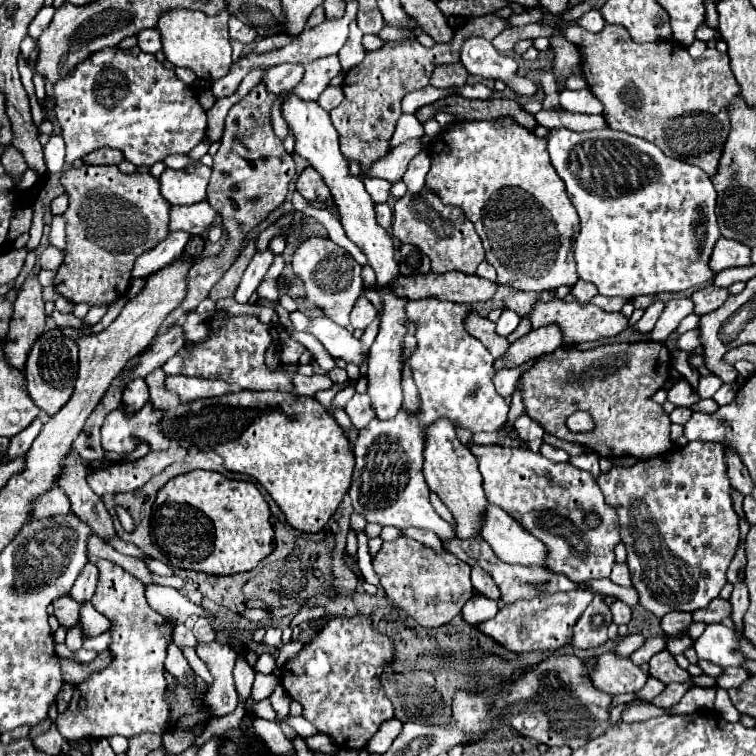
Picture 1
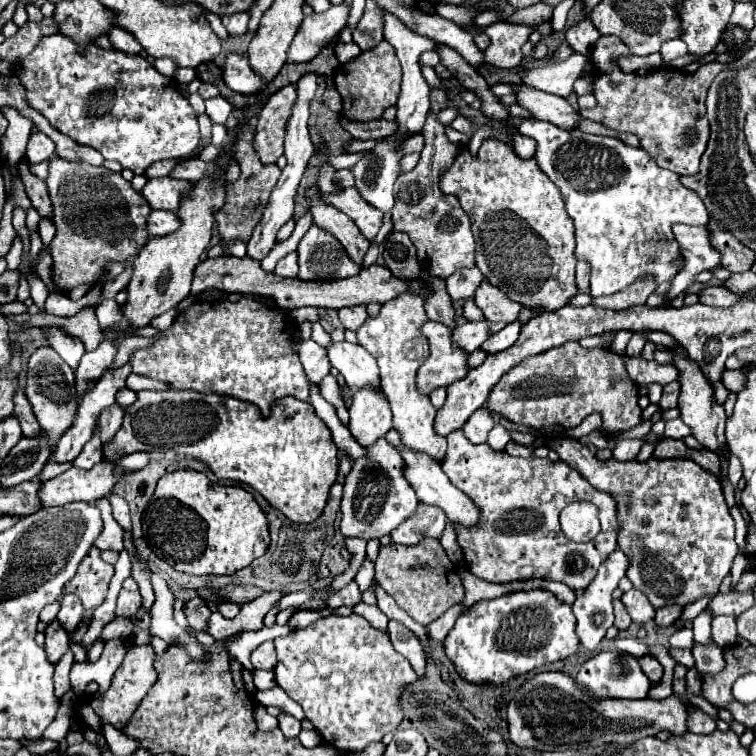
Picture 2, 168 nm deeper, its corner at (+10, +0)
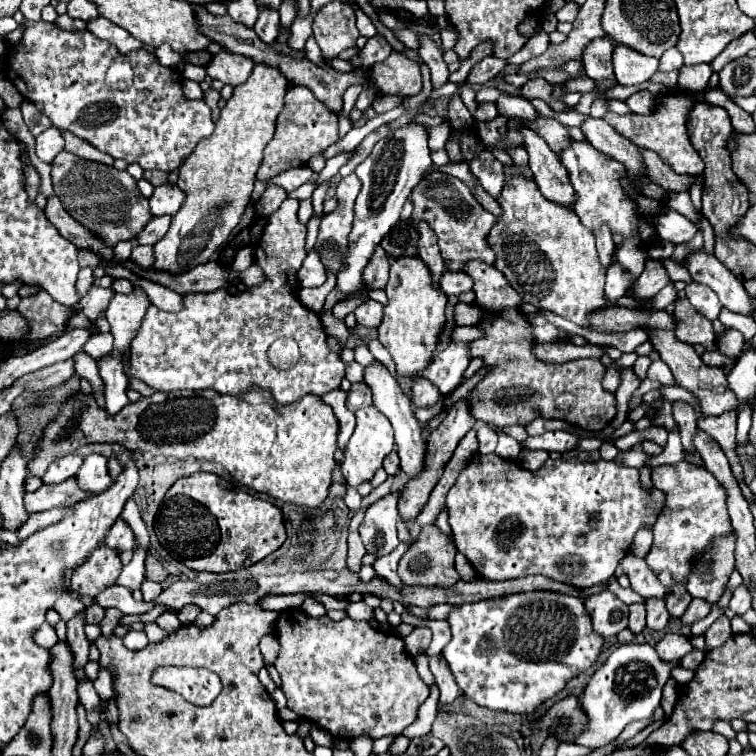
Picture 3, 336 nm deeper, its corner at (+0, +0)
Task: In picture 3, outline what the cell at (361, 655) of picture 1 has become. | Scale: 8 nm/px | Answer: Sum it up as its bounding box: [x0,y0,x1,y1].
[274,609,430,737]

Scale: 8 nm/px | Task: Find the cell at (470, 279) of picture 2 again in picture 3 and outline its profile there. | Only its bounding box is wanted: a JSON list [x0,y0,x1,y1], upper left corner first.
[442,273,474,295]

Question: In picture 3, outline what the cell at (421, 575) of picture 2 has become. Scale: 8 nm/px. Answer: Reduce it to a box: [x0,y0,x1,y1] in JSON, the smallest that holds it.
[398,525,460,589]

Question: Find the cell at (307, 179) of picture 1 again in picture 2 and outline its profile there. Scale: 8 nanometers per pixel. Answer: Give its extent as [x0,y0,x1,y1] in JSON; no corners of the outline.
[306,189,370,267]

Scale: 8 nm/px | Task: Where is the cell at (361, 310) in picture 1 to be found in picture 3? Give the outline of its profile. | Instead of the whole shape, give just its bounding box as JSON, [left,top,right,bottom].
[354,299,384,327]

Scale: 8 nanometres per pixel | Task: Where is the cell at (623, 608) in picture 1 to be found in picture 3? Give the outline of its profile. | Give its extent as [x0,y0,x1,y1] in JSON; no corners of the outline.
[628,603,646,635]

